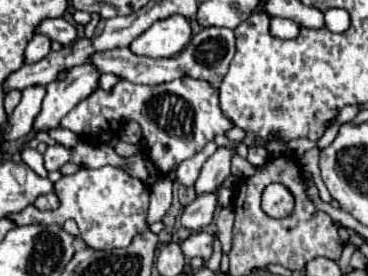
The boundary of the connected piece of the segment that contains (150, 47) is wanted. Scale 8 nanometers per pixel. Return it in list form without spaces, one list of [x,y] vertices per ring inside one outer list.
[[[169,16],[157,20],[137,40],[129,44],[129,50],[149,58],[171,58],[177,56],[191,40],[191,26],[185,16]]]

